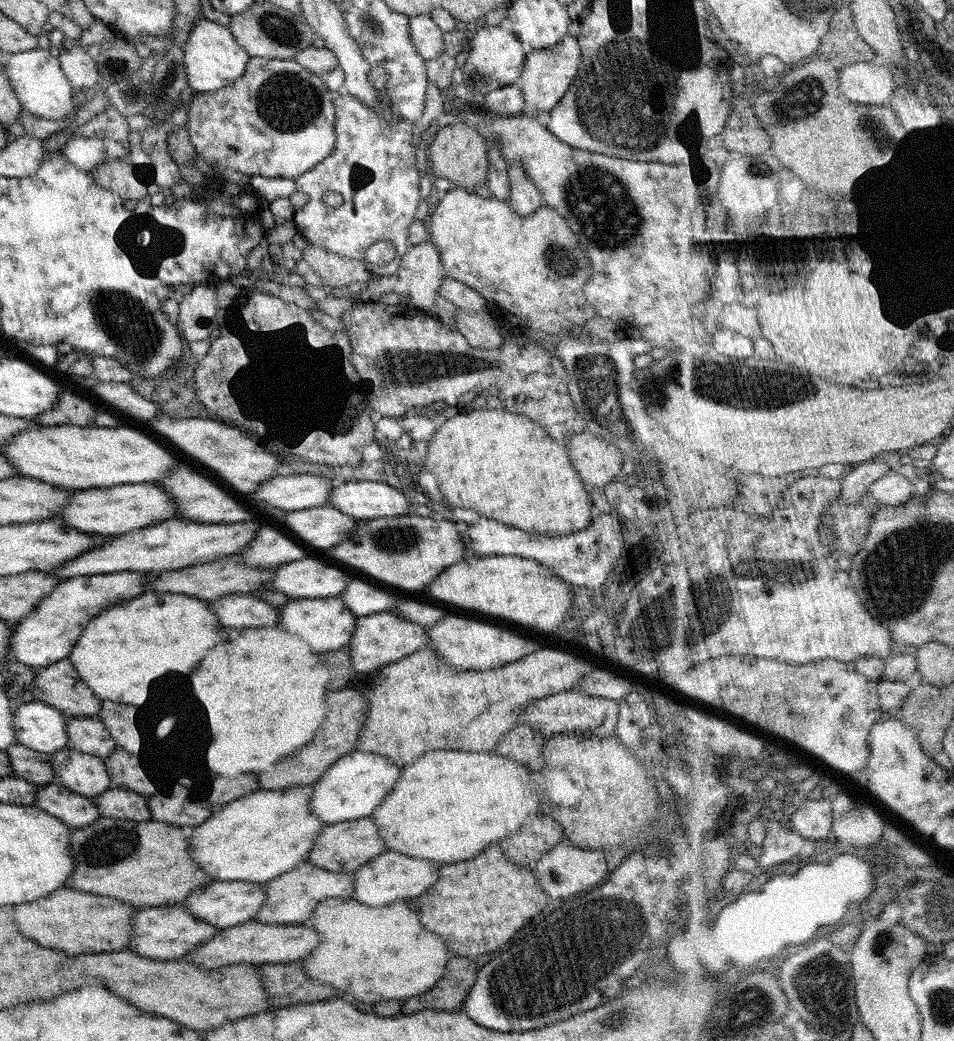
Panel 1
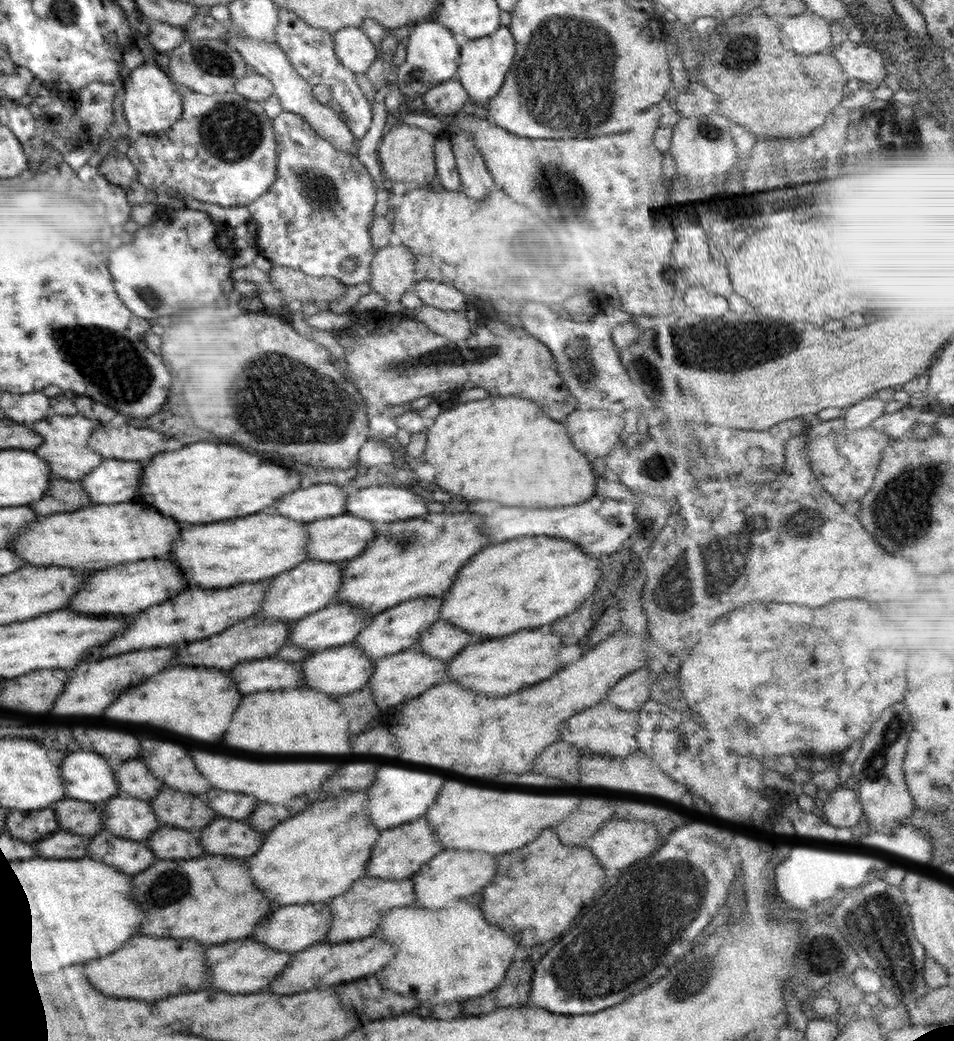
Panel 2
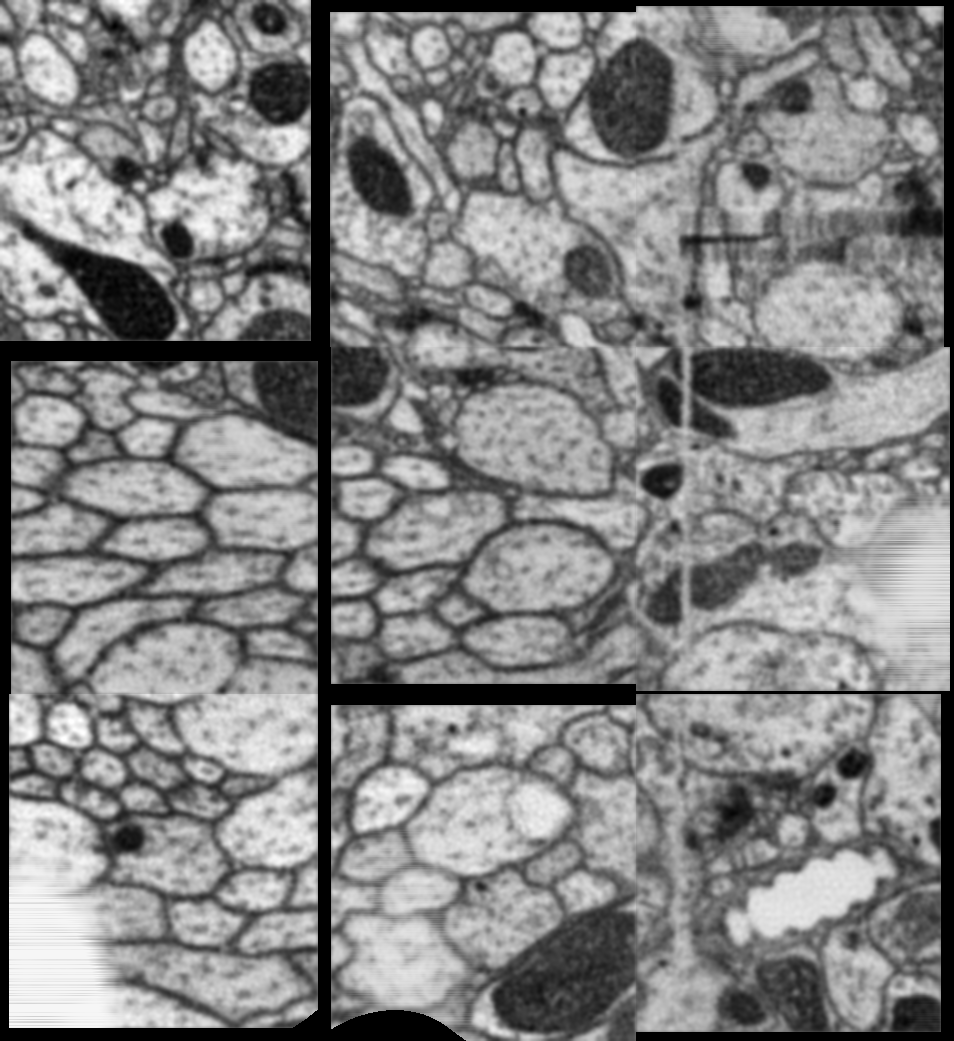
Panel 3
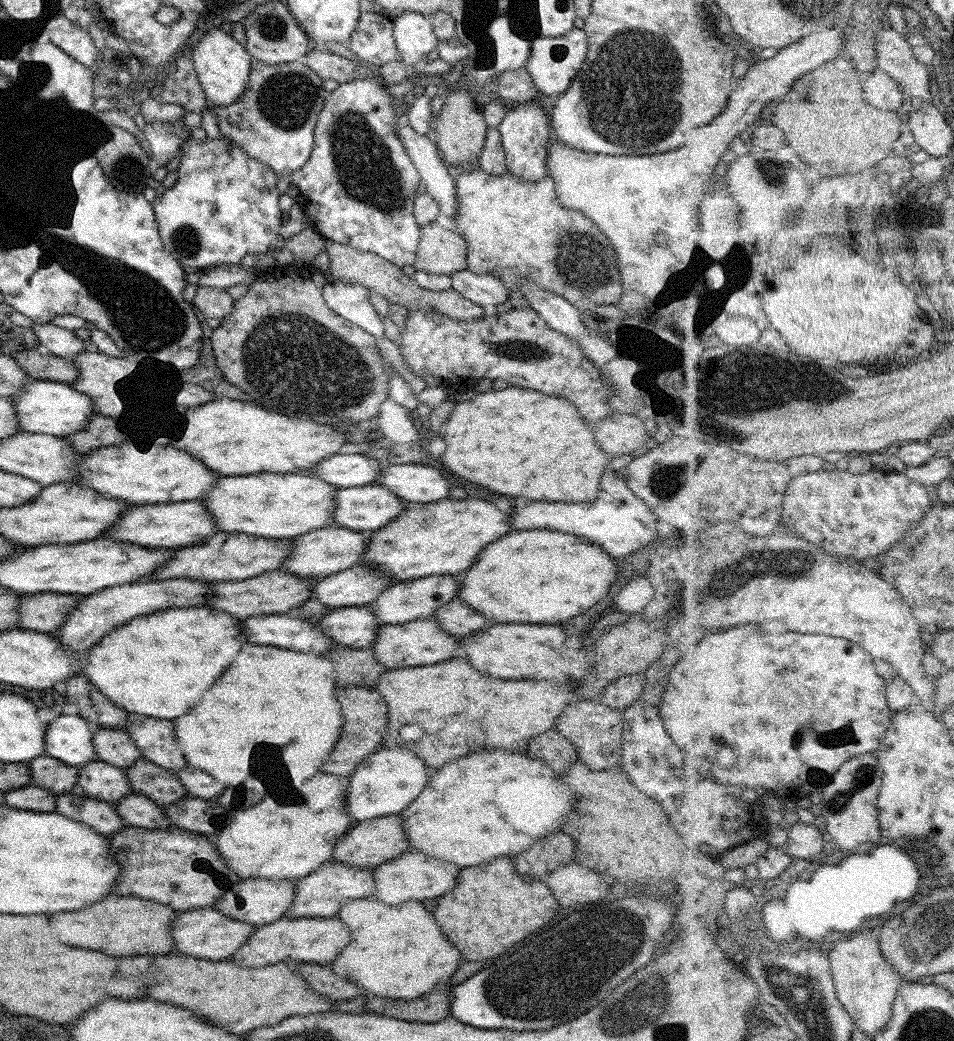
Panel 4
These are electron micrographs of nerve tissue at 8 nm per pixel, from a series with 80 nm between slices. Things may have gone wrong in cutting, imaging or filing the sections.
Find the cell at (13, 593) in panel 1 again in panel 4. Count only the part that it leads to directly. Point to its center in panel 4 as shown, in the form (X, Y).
(44, 614)

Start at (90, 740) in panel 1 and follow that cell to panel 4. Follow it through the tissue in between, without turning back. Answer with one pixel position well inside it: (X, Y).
(113, 746)

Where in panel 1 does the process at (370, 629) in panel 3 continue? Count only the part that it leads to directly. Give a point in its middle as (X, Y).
(327, 626)

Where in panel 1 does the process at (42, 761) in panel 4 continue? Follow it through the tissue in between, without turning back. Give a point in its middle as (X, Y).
(35, 767)

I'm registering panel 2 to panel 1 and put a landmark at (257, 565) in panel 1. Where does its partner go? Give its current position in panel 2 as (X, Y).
(257, 627)

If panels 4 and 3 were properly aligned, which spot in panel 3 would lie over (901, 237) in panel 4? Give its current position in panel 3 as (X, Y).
(890, 243)

